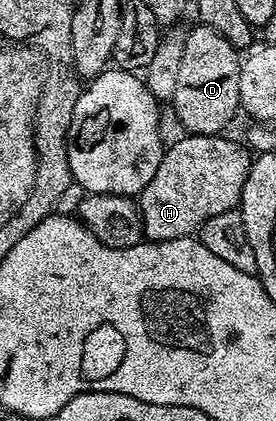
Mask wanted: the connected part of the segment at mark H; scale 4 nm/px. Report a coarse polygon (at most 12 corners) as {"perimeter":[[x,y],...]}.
{"perimeter":[[220,134],[169,145],[138,195],[144,238],[237,209],[253,159]]}

